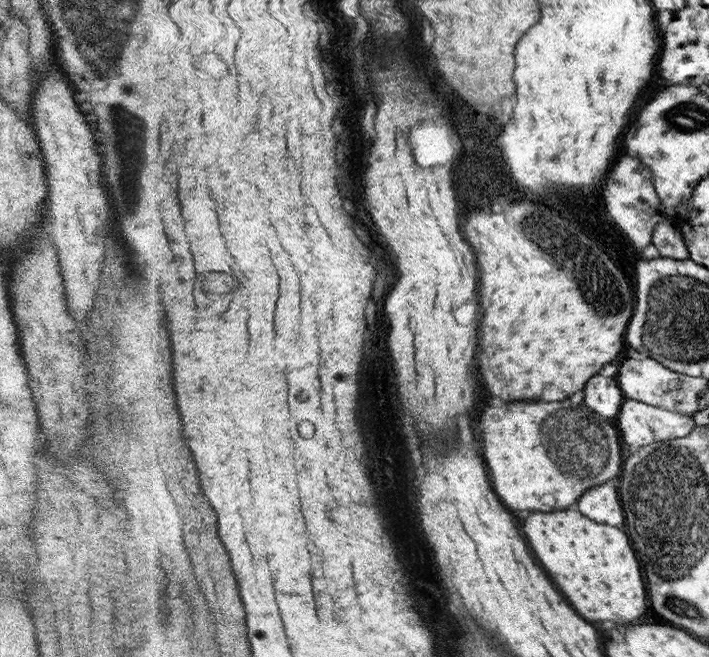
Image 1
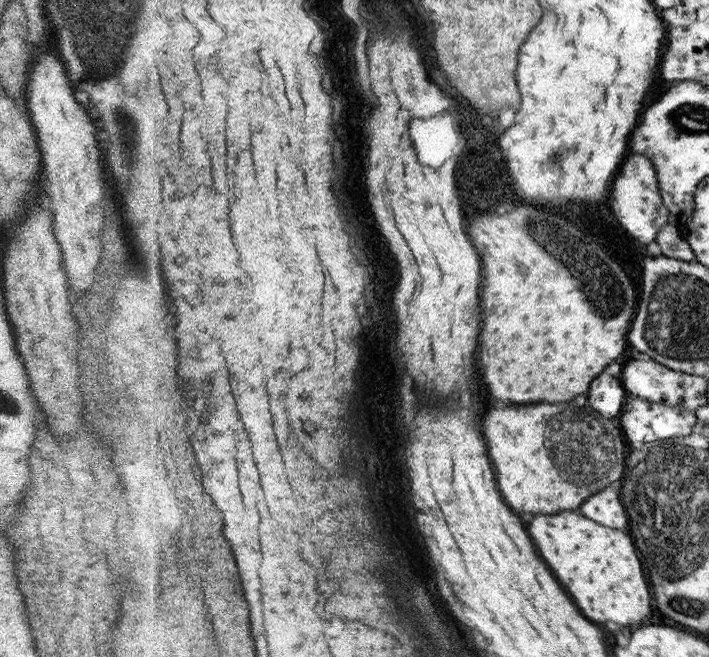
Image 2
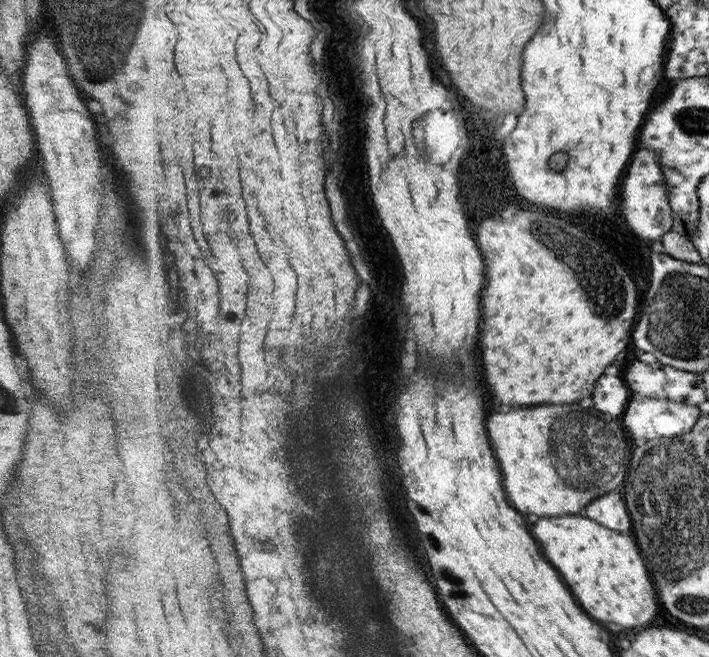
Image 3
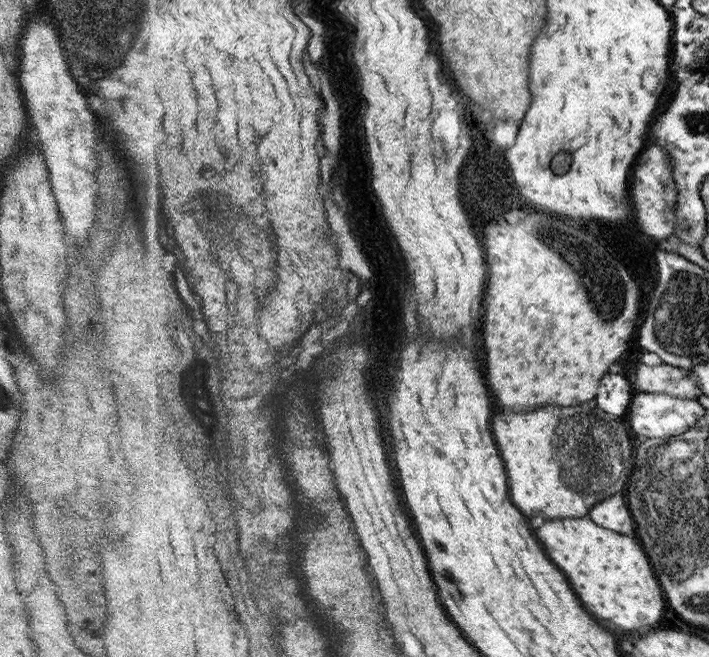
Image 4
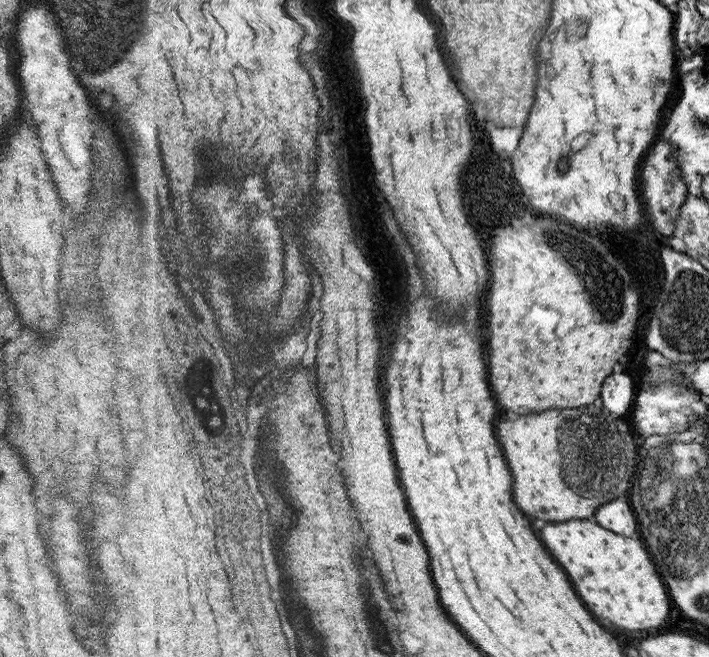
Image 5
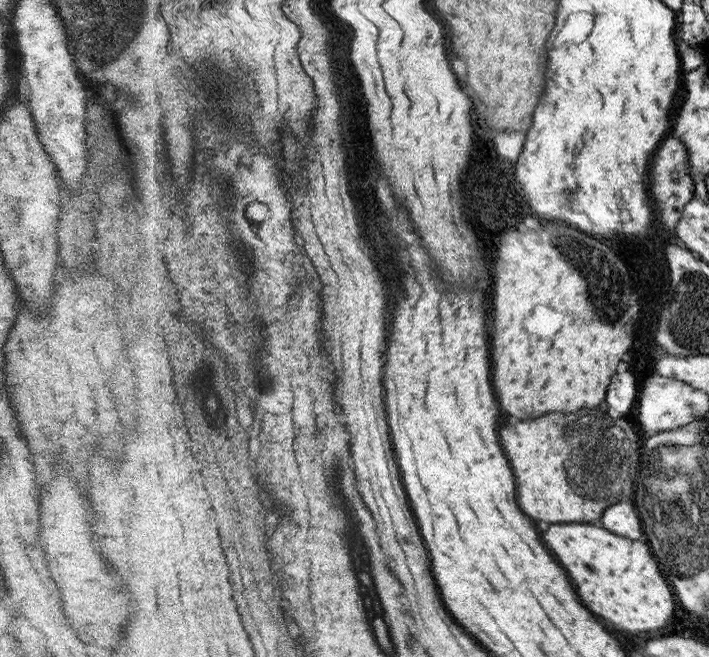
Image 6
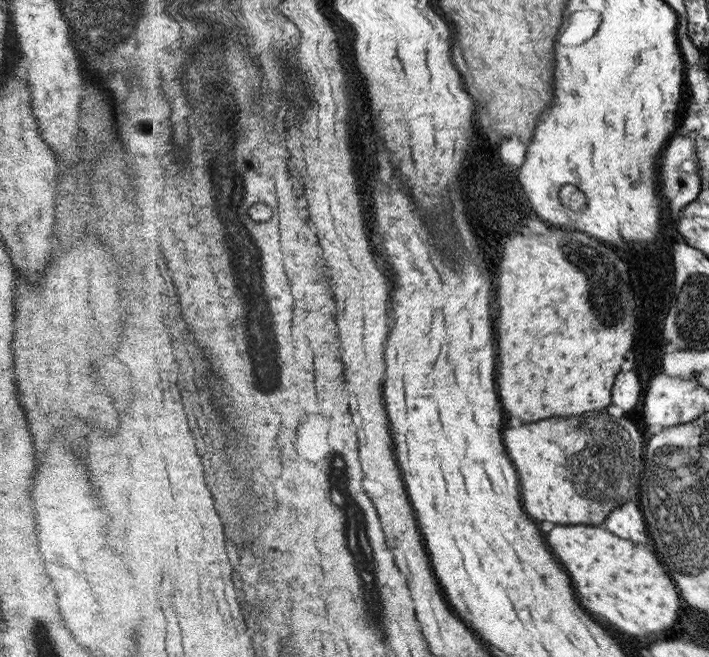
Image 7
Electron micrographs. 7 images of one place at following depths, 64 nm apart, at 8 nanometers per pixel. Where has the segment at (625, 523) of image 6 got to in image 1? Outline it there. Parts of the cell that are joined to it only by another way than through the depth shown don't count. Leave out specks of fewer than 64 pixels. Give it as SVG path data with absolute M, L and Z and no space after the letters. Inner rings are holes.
M614 482L602 484L598 488L590 488L580 498L580 504L576 504L584 516L592 516L592 520L600 520L600 524L612 524L616 528L624 526L624 512L620 508L618 490Z

